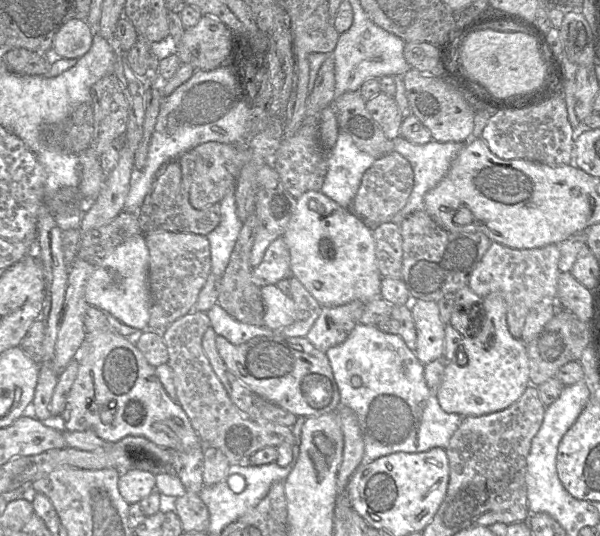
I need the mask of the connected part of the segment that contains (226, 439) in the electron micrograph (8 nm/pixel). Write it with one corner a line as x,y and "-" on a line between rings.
192,311
173,322
162,332
168,351
167,364
173,372
173,380
177,393
176,401
185,411
193,429
205,445
220,450
228,458
231,465
247,464
254,453
267,446
278,447
282,444
293,446
295,440
291,428
273,422
260,424
239,411
231,401
202,347
203,335
209,327
210,320
206,312

